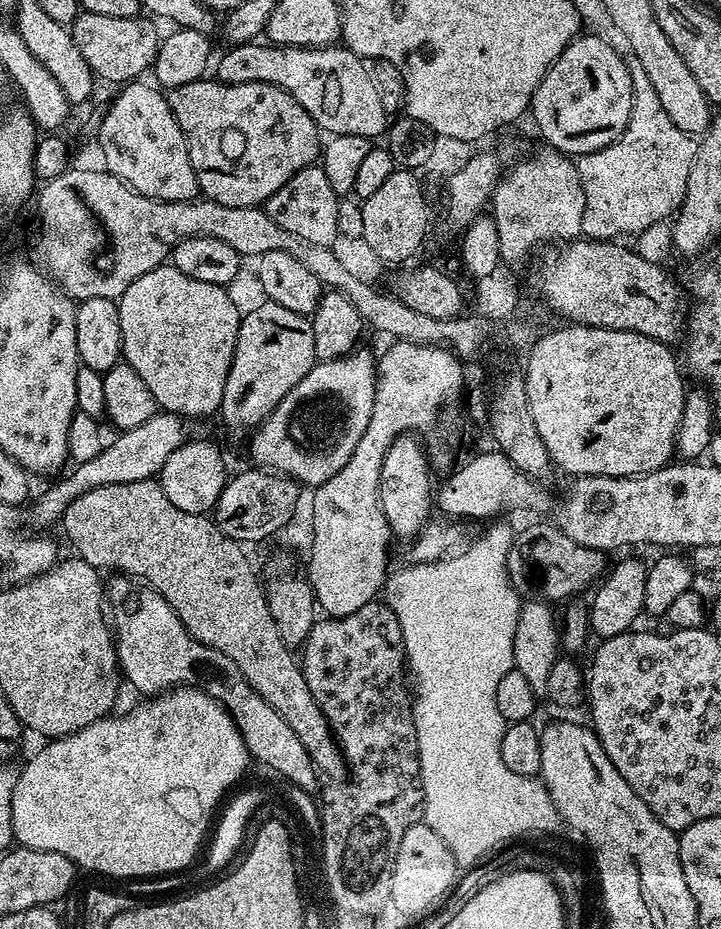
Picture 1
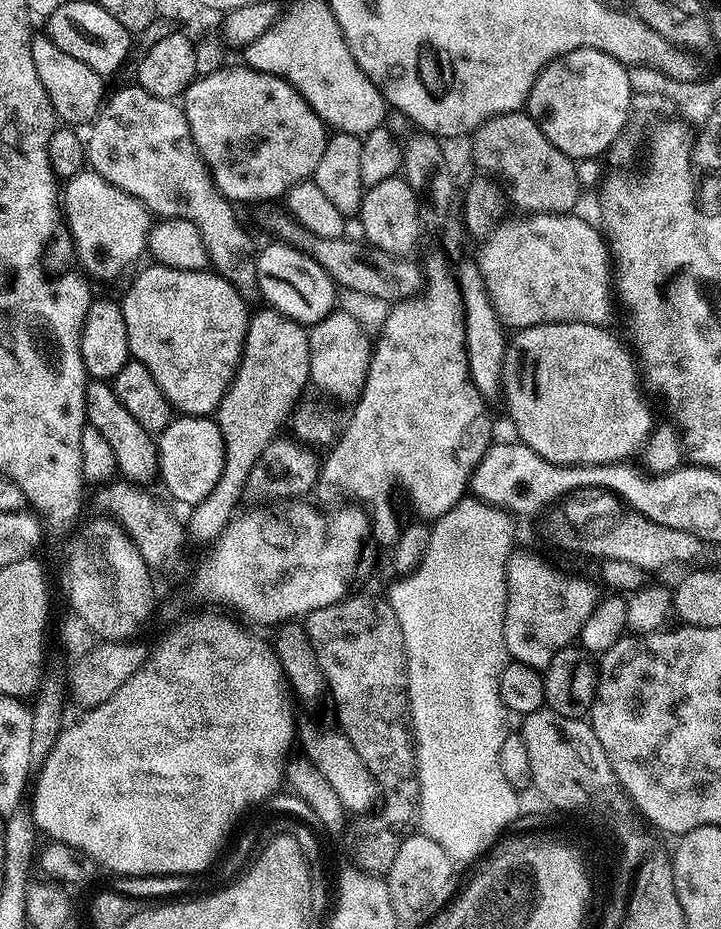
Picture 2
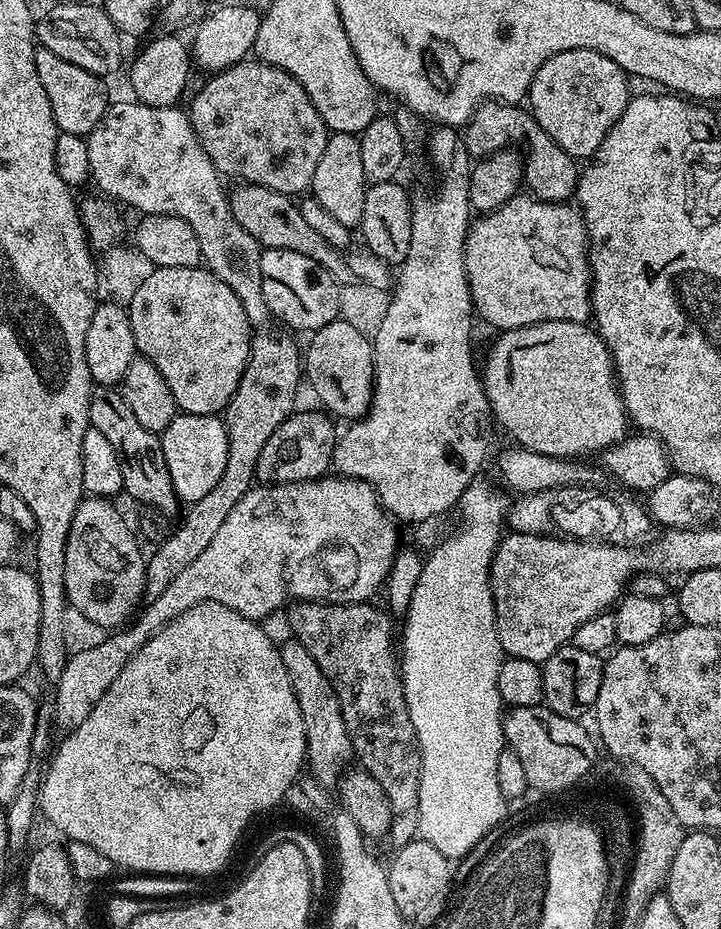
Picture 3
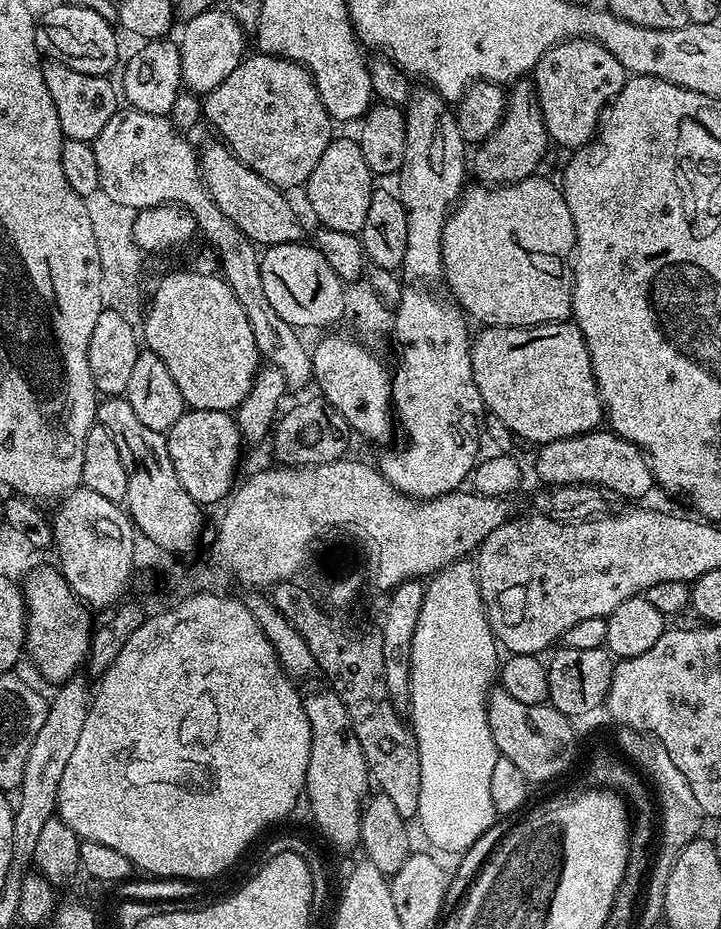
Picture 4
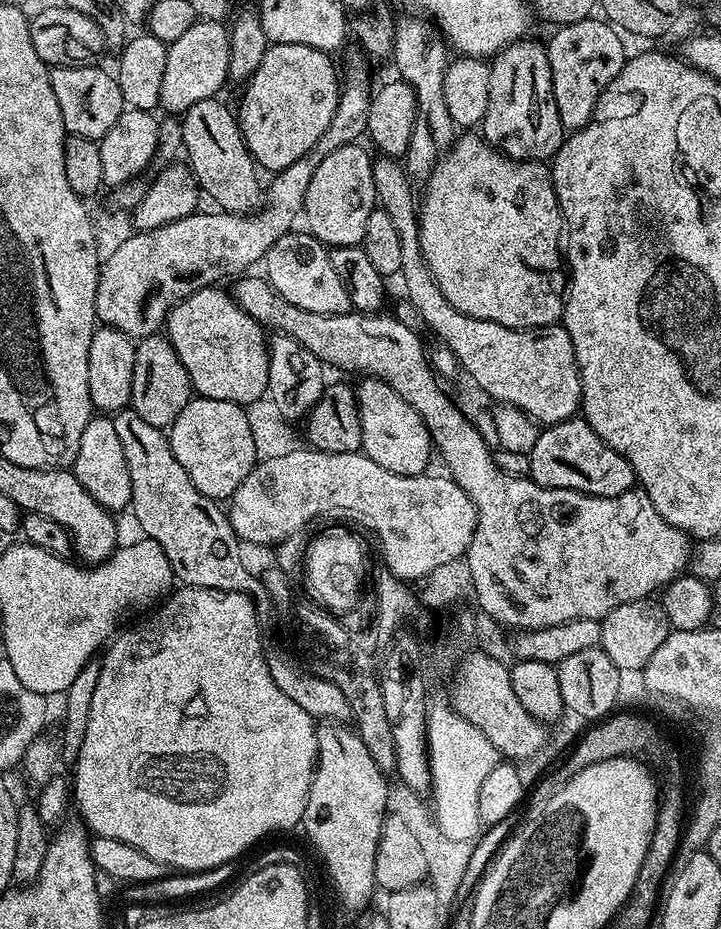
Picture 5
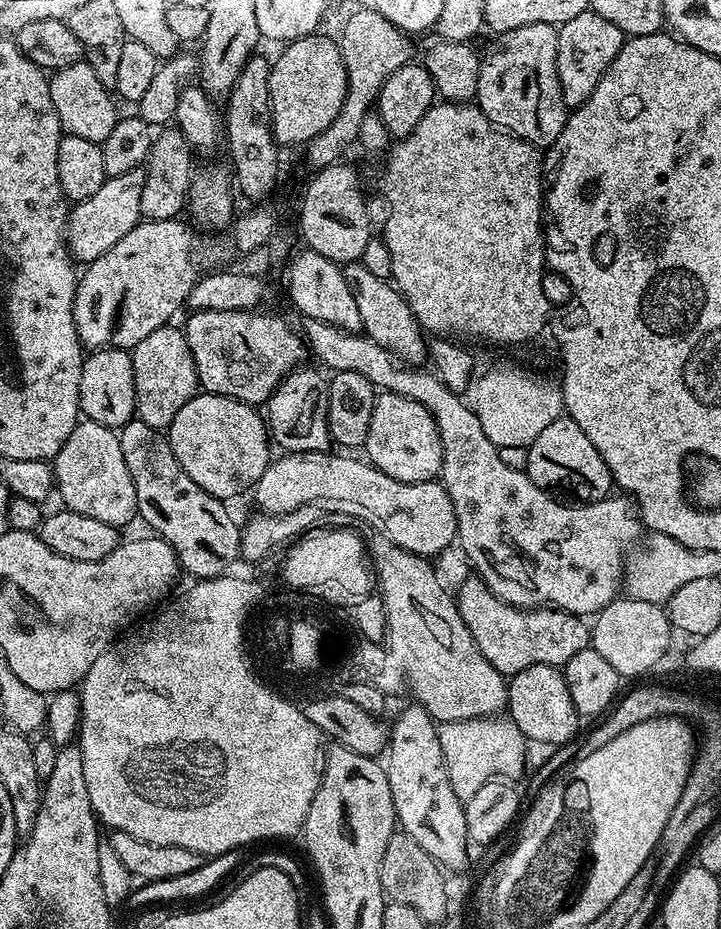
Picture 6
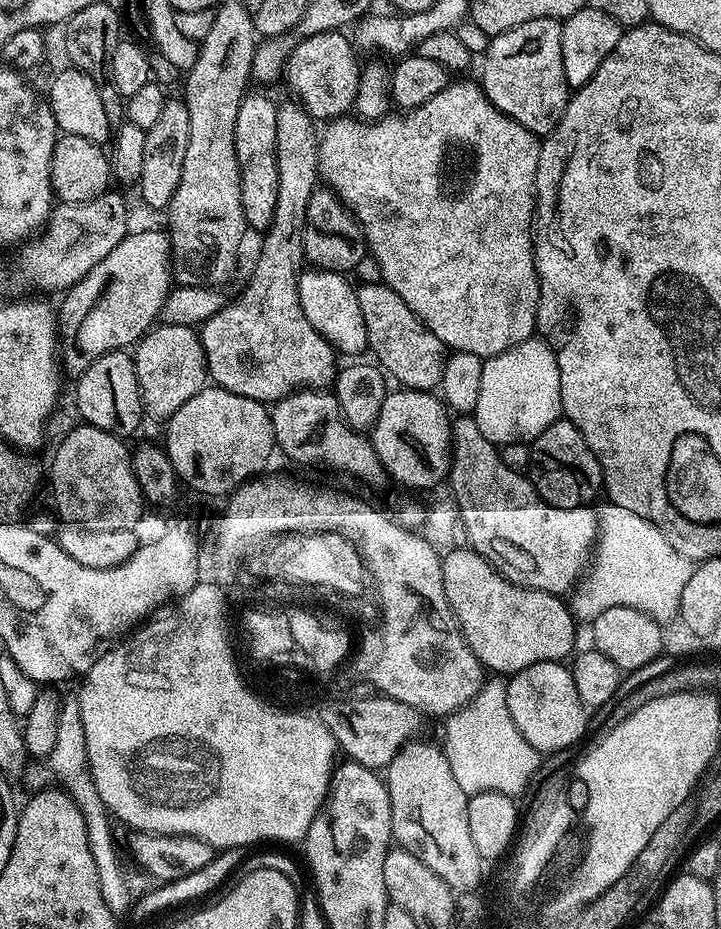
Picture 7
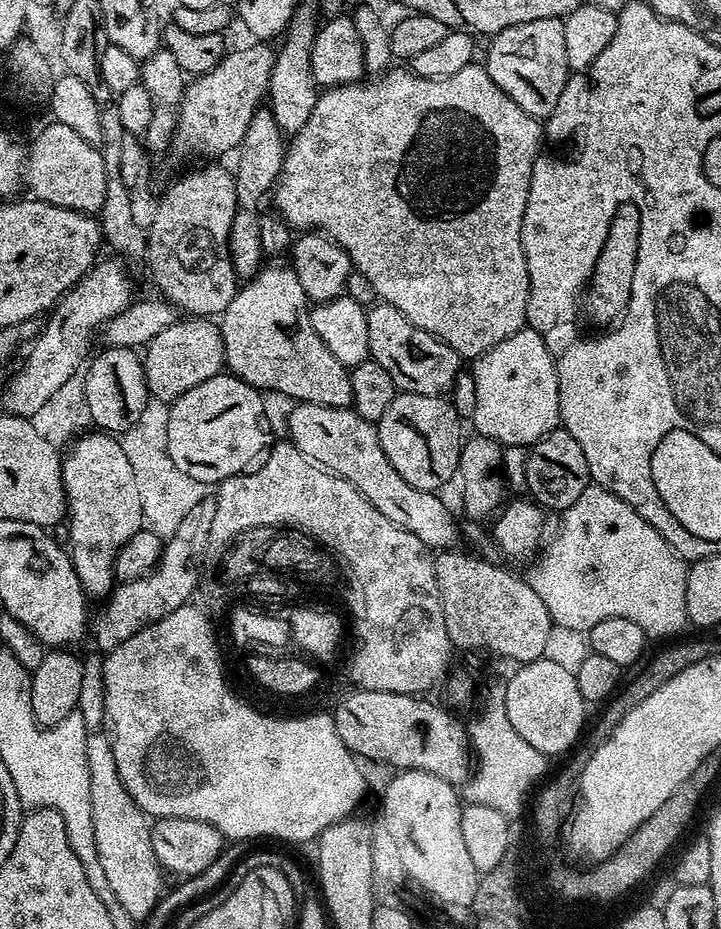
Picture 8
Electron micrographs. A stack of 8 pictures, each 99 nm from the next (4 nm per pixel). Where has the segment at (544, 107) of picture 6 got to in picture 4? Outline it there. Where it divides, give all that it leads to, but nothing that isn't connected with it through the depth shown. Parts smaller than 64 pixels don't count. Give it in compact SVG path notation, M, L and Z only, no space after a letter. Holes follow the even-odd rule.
M521 78L511 85L507 93L502 122L475 149L476 157L471 157L470 164L474 172L480 175L477 177L493 185L517 184L519 180L537 175L539 168L536 167L543 162L547 148L550 148L548 130L535 83L531 79Z

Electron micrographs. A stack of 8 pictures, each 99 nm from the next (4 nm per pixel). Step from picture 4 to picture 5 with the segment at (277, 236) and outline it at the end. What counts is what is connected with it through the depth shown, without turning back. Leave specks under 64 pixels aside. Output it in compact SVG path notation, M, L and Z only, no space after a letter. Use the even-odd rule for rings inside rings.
M220 98L194 102L182 114L182 142L185 143L186 163L196 177L196 183L200 185L200 191L205 197L213 200L215 207L221 212L238 212L241 214L252 214L259 209L262 203L262 184L256 177L258 165L248 152L243 134L240 133L240 121L237 113L232 112L220 101Z

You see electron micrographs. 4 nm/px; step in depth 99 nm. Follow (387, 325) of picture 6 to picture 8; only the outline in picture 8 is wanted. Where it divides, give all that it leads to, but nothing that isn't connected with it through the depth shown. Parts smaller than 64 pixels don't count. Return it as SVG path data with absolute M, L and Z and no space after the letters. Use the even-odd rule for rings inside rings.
M377 302L367 309L366 331L370 334L370 356L394 378L397 389L400 392L413 392L414 394L426 394L427 396L444 396L451 393L456 378L462 372L462 358L450 346L446 346L443 340L431 336L426 330L414 326L410 318L406 318L394 306L383 302Z

